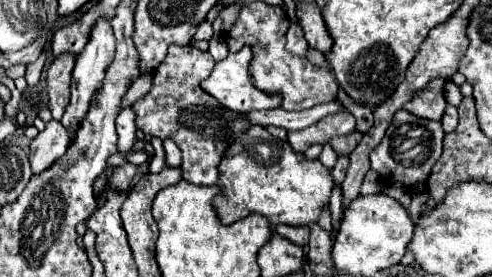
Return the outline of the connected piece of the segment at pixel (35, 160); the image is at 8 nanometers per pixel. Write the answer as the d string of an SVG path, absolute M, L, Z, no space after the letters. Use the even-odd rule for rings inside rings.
M49 121L47 127L31 141L31 167L33 173L41 173L49 163L57 161L73 141L73 131L69 131L61 121Z

